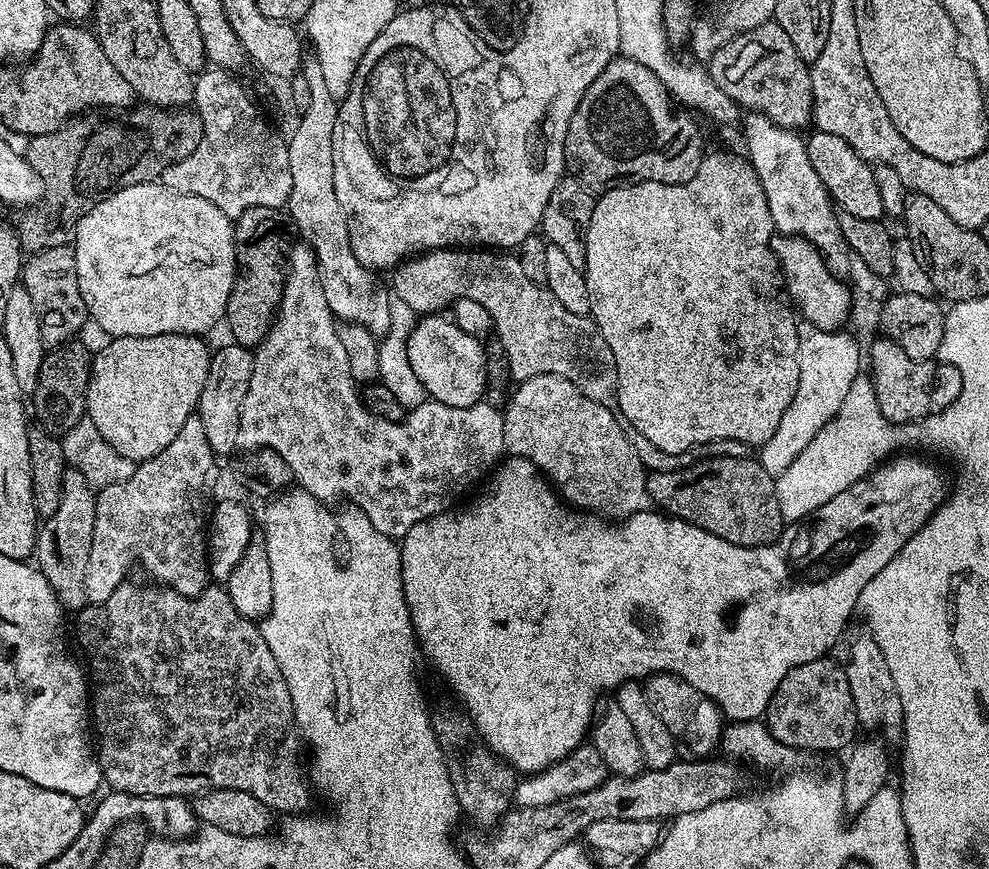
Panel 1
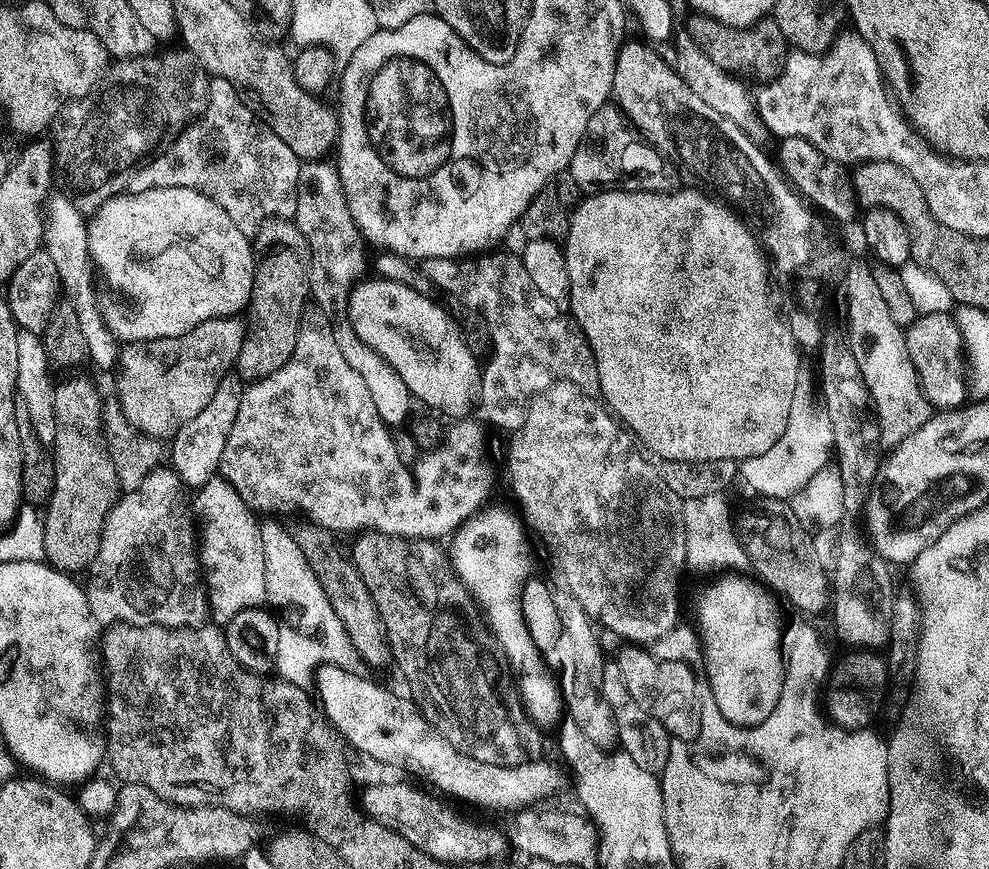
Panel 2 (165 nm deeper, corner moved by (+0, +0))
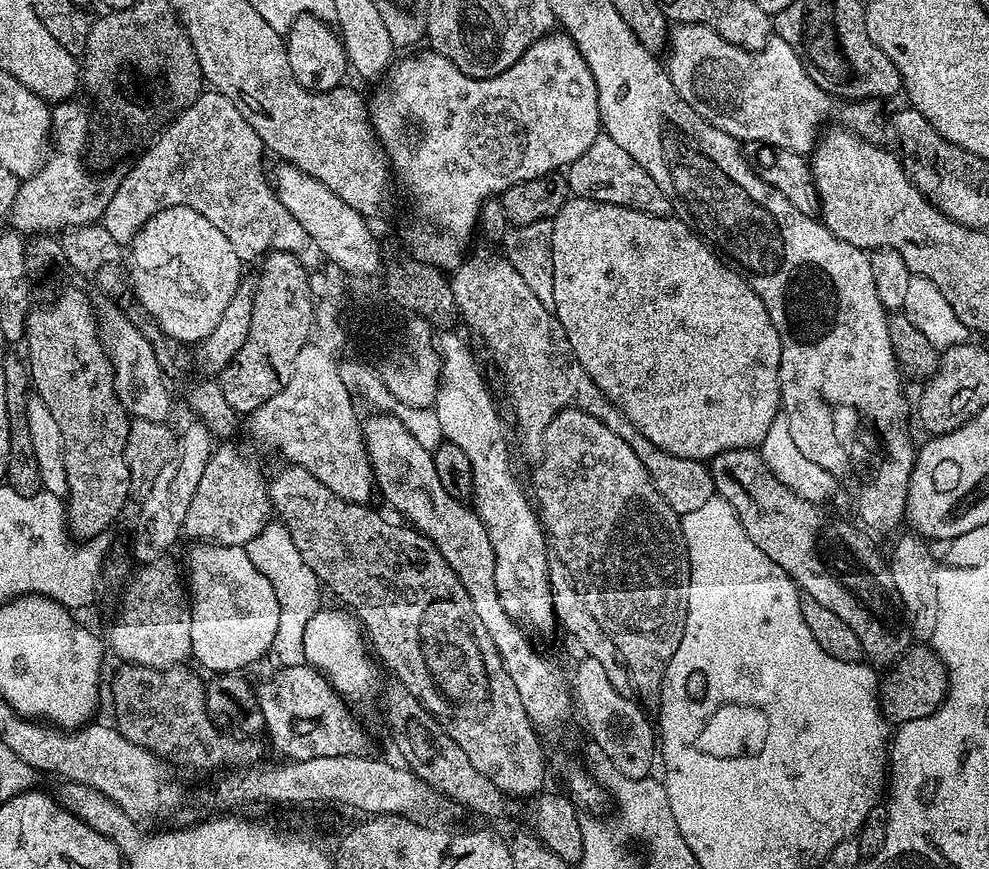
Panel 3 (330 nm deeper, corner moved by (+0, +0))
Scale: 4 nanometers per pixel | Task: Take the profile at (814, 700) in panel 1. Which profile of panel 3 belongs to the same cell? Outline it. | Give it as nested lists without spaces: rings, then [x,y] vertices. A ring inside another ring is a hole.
[[[931,647],[909,648],[907,654],[885,672],[888,673],[885,676],[883,673],[878,684],[880,713],[893,725],[899,726],[911,720],[926,718],[944,705],[944,700],[948,696],[948,671]]]

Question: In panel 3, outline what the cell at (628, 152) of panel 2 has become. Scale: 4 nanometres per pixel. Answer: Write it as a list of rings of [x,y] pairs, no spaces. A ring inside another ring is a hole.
[[[603,134],[597,136],[573,164],[568,165],[566,179],[569,193],[581,200],[617,204],[655,216],[666,216],[673,211],[673,201],[662,194],[662,190],[658,190],[654,178],[650,178],[650,174],[646,174],[646,170],[642,170],[642,166],[638,166],[638,162],[634,162],[634,158],[630,158],[622,146],[618,146],[618,142]]]

